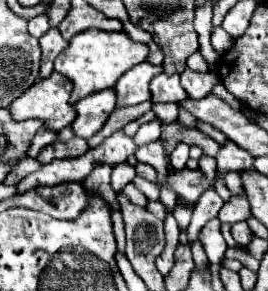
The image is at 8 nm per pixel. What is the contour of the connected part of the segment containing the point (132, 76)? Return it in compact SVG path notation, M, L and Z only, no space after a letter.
M146 61L132 67L130 71L126 71L114 85L116 107L128 107L128 105L138 105L142 101L150 101L148 83L160 71L162 71L162 67L152 67Z

